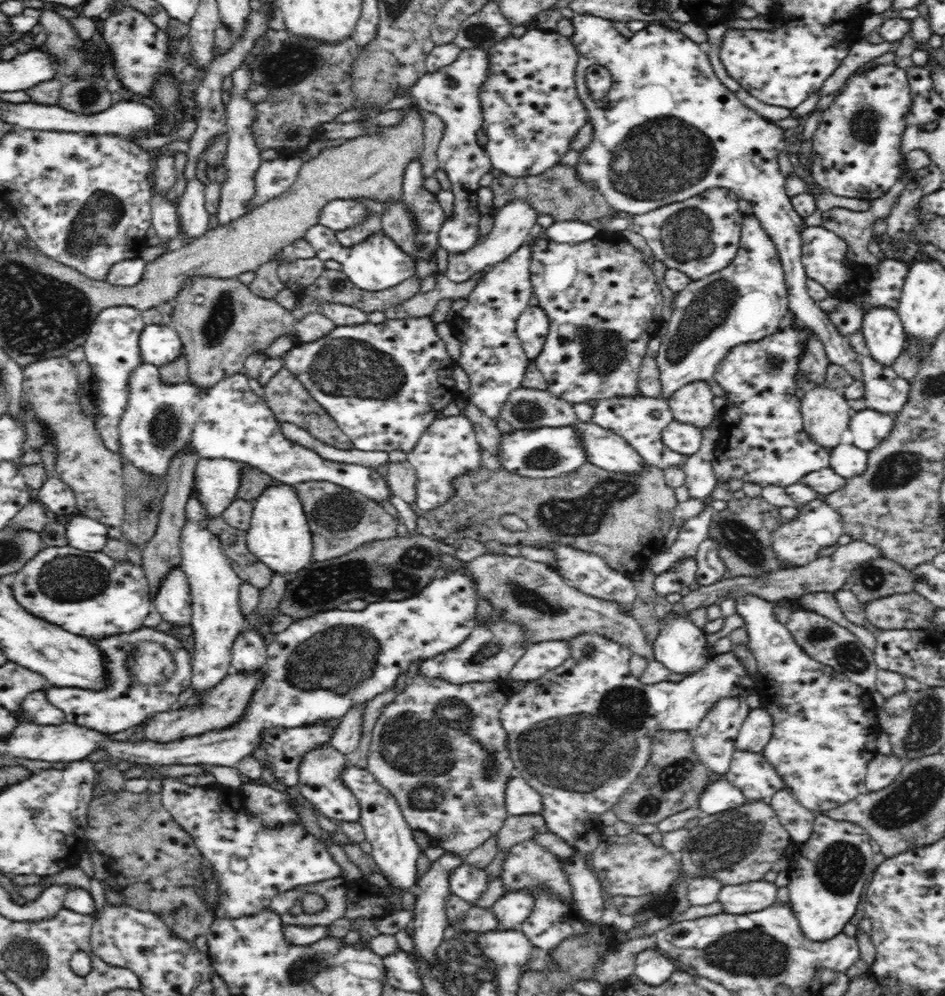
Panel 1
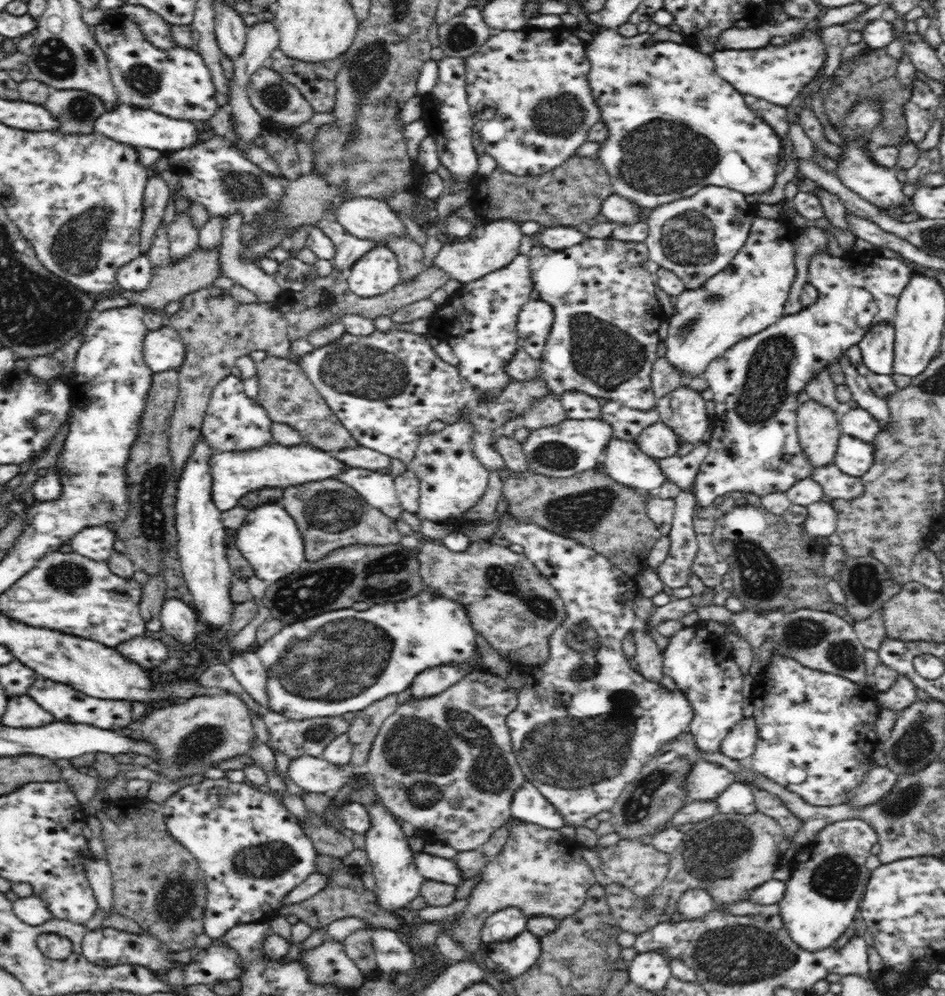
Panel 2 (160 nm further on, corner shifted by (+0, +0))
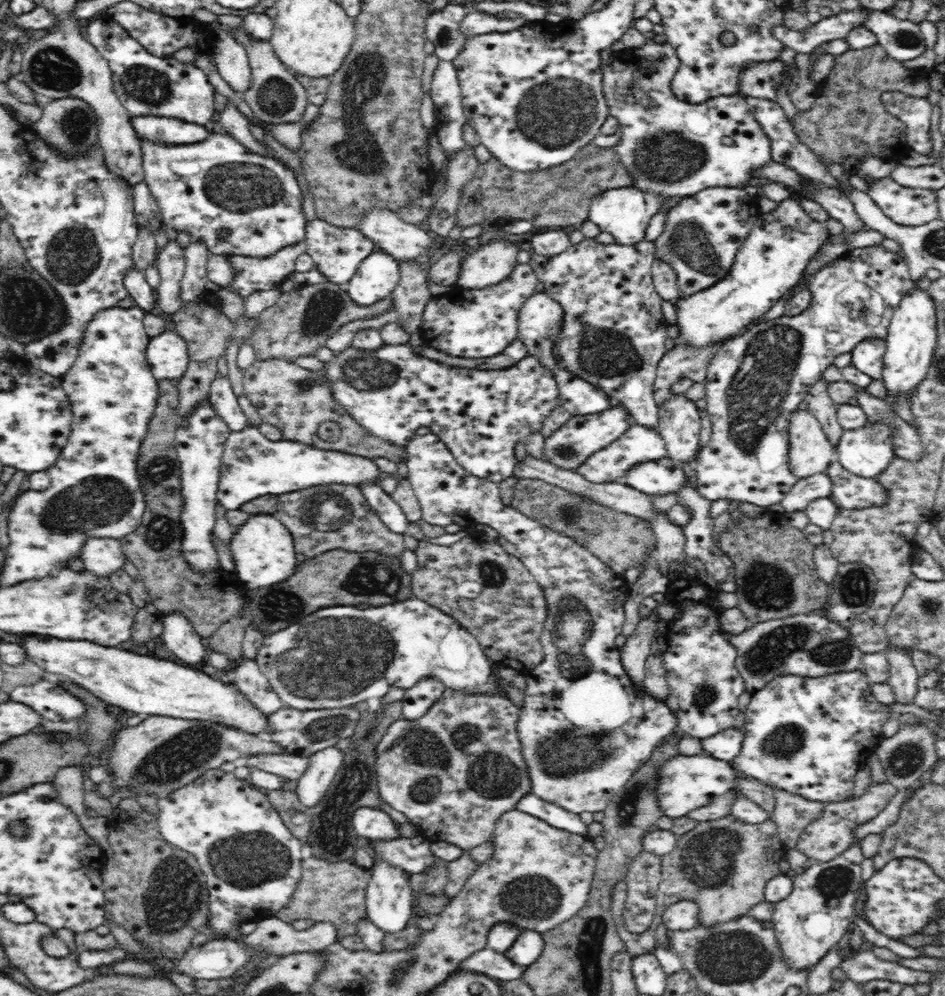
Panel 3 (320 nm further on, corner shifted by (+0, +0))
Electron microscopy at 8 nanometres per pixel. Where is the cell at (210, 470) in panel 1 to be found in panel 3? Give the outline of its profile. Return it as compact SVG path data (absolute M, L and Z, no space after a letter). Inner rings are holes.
M252 426L228 435L221 464L217 502L228 511L238 510L246 502L266 494L281 495L328 484L359 487L360 484L379 481L383 476L372 459L328 448L320 450L301 442L273 441Z

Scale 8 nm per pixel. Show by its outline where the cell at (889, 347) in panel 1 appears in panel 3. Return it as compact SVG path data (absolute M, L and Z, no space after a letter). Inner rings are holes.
M884 338L864 339L851 350L851 365L872 379L881 379L886 349Z

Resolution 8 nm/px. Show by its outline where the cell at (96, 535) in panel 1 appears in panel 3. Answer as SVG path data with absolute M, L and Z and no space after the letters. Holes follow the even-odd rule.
M88 538L80 550L80 557L85 570L94 572L98 577L109 579L116 570L120 570L124 566L127 556L123 551L121 542L116 538Z

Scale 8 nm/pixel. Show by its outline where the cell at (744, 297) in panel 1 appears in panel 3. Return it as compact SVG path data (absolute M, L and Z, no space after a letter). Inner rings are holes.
M798 195L781 200L771 212L760 213L755 225L750 229L748 238L744 240L744 244L738 250L730 272L716 284L712 284L710 288L675 300L677 315L675 324L680 334L676 343L686 343L692 347L709 346L710 343L736 337L742 328L746 331L752 326L754 320L760 318L798 283L809 260L826 244L829 236L825 223L810 218L802 209Z

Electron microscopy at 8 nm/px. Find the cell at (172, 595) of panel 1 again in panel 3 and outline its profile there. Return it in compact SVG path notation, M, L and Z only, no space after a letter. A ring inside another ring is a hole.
M166 615L160 617L164 632L161 634L162 641L168 650L172 651L186 664L196 664L207 658L207 648L202 645L202 636L196 634L196 630L184 615Z

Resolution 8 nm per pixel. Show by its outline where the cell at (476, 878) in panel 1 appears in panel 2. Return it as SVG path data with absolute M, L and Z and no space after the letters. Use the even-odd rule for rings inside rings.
M424 851L413 854L418 872L428 880L435 880L454 885L462 884L461 871L452 859L444 859L430 855Z

